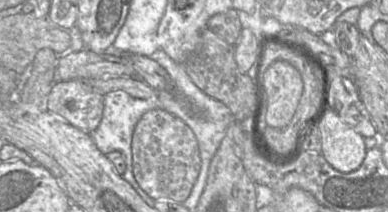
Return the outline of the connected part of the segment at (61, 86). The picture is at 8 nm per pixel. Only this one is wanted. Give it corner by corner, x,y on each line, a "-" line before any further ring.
80,79
57,81
48,96
48,111
78,129
92,133
99,125
104,95

